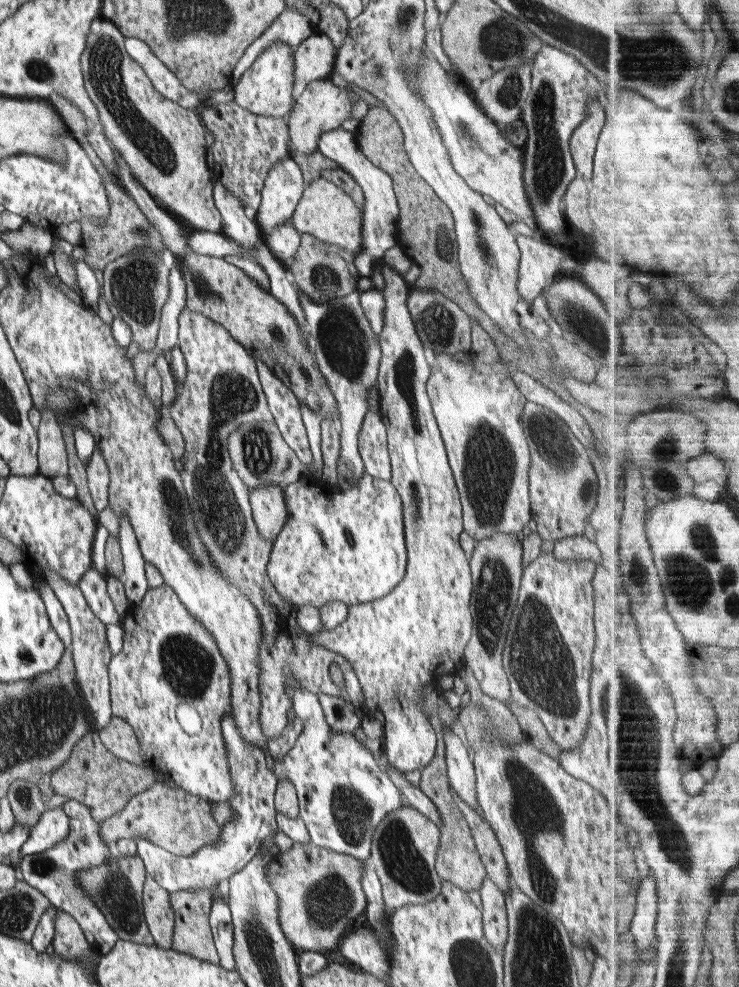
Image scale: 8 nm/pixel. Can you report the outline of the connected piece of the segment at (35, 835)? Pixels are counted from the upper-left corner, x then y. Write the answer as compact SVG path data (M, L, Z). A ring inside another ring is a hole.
M63 808L45 811L38 823L31 828L28 841L21 847L19 859L35 856L53 848L69 834L69 819Z

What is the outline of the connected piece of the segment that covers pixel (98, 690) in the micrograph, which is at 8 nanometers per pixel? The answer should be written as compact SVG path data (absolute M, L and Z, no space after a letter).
M44 570L48 577L48 584L54 591L54 595L62 604L69 620L72 642L72 658L74 659L74 668L76 669L76 682L82 689L84 701L88 705L88 713L90 713L90 721L92 721L92 729L100 732L102 727L108 725L108 721L113 716L111 712L110 700L110 681L108 676L108 664L112 658L112 651L108 645L108 636L106 635L106 625L90 611L87 601L83 596L83 592L74 584L70 584L68 580L60 578L56 572L52 570Z

